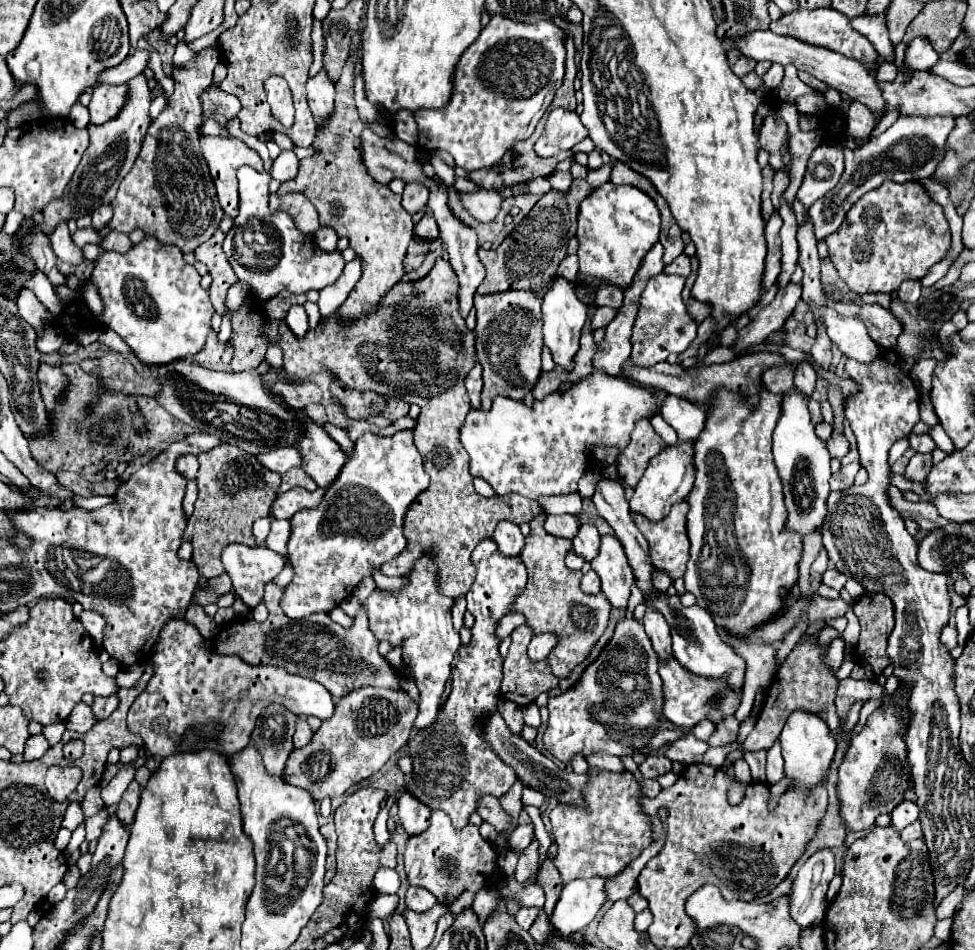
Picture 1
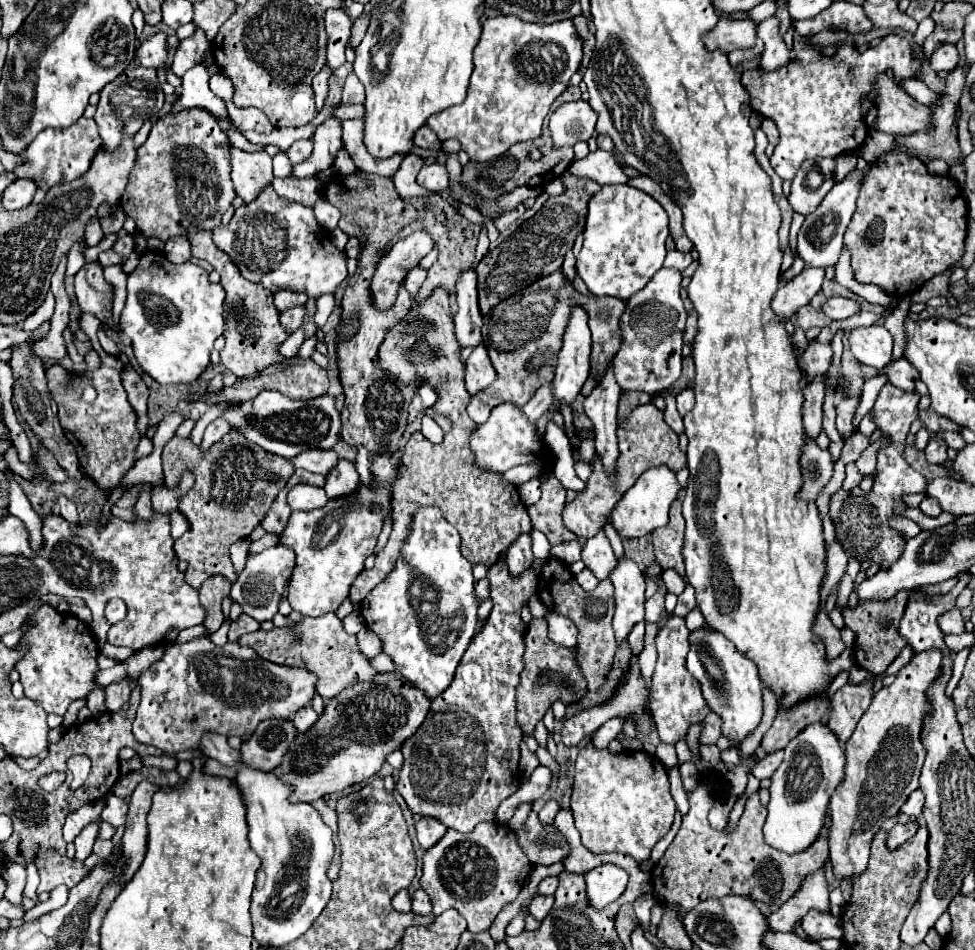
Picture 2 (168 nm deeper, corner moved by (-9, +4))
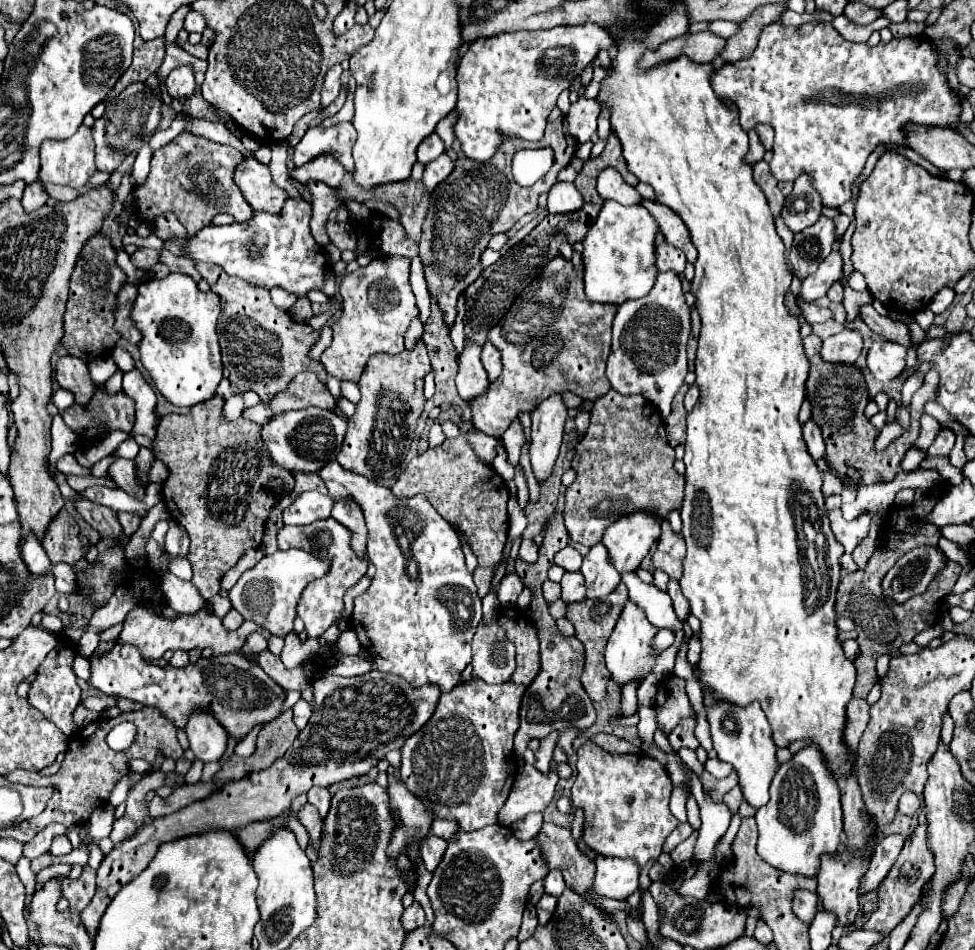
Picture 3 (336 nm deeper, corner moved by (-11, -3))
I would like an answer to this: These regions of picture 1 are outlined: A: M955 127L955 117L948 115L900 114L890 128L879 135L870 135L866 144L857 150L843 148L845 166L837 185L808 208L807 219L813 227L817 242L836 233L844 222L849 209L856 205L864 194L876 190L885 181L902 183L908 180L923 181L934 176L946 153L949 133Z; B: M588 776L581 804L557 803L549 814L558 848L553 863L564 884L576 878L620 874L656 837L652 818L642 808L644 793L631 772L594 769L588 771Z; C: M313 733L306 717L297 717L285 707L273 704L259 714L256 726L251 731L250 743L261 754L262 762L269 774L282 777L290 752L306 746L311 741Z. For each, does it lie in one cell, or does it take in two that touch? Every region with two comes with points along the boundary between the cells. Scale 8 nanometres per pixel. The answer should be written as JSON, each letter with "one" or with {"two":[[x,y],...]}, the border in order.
{"A":"one","B":"one","C":{"two":[[297,717],[291,739],[294,748]]}}

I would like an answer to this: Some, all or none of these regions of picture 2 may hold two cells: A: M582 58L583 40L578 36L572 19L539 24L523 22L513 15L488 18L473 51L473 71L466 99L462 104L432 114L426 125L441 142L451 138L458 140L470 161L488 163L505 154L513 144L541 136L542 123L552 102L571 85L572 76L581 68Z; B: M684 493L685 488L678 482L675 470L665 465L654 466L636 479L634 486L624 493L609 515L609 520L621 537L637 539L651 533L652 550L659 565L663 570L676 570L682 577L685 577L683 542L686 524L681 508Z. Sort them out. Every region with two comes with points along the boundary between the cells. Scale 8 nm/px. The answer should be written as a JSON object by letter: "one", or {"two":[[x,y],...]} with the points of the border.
{"A":"one","B":{"two":[[680,498],[677,498],[670,505],[667,522],[651,533]]}}

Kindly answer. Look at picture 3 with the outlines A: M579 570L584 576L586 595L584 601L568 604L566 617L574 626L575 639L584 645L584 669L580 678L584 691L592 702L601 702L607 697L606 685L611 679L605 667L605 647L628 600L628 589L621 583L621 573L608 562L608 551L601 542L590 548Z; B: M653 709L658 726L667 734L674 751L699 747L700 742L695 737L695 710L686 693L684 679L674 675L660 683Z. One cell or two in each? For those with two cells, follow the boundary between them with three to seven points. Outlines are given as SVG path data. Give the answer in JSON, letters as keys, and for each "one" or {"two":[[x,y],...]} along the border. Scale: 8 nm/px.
{"A":{"two":[[620,581],[609,593],[603,596],[585,598]]},"B":{"two":[[694,718],[691,716],[684,718],[667,734]]}}

